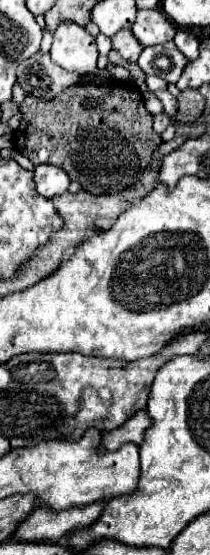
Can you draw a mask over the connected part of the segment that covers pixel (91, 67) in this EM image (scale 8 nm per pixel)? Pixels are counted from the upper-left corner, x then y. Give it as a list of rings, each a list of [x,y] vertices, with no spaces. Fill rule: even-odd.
[[[61,23],[53,35],[51,59],[65,71],[79,73],[81,77],[97,73],[97,45],[83,27],[75,23]]]

